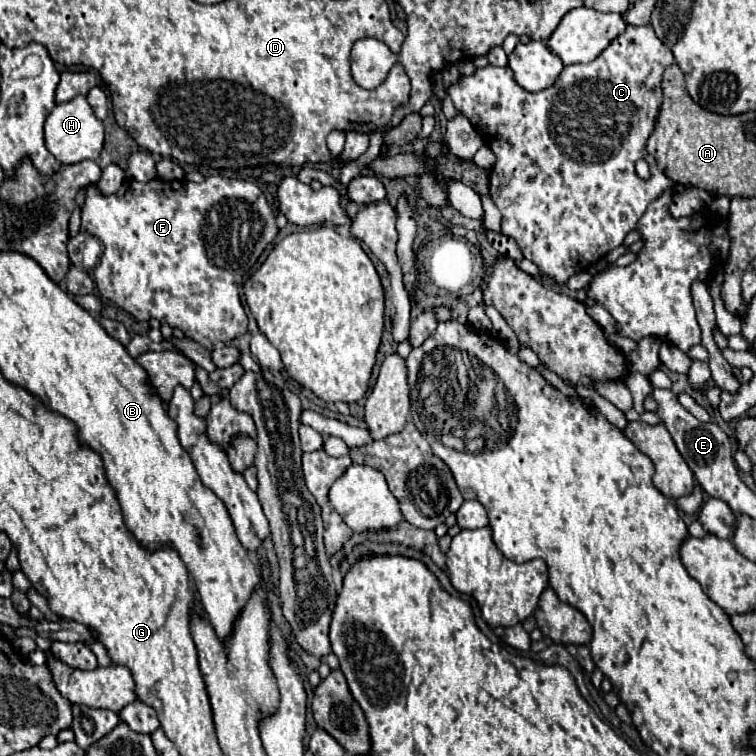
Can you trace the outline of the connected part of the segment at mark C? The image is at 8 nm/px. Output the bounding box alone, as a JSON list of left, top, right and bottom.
[448,24,674,284]

